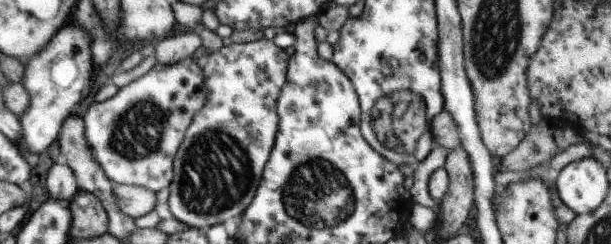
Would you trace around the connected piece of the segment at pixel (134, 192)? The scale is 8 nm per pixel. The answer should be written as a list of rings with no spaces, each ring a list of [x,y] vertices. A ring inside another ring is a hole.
[[[115,183],[113,191],[122,212],[133,218],[152,212],[158,205],[156,193],[146,187]]]

